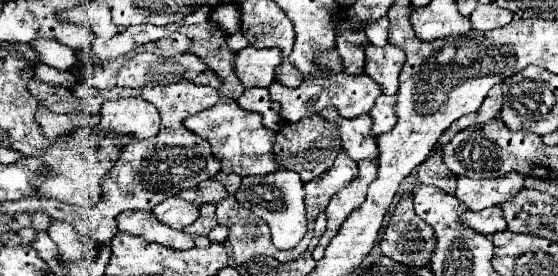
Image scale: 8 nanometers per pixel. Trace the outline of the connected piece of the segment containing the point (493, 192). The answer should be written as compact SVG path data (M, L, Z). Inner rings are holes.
M517 171L505 173L495 179L479 179L477 183L465 183L465 177L459 177L455 195L467 205L467 209L481 211L511 199L511 195L515 195L515 191L523 187L523 181L525 175Z

